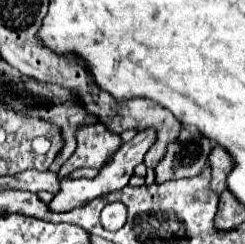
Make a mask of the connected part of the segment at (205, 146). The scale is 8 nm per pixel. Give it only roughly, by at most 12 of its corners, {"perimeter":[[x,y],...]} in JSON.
{"perimeter":[[183,128],[157,164],[155,182],[197,176],[213,142]]}

